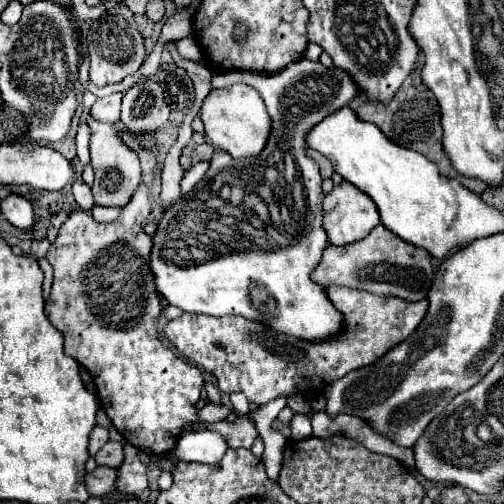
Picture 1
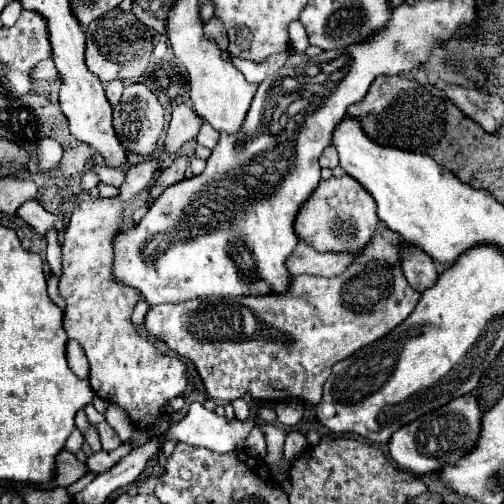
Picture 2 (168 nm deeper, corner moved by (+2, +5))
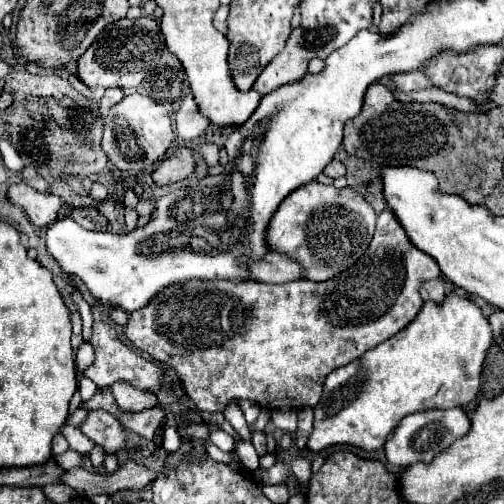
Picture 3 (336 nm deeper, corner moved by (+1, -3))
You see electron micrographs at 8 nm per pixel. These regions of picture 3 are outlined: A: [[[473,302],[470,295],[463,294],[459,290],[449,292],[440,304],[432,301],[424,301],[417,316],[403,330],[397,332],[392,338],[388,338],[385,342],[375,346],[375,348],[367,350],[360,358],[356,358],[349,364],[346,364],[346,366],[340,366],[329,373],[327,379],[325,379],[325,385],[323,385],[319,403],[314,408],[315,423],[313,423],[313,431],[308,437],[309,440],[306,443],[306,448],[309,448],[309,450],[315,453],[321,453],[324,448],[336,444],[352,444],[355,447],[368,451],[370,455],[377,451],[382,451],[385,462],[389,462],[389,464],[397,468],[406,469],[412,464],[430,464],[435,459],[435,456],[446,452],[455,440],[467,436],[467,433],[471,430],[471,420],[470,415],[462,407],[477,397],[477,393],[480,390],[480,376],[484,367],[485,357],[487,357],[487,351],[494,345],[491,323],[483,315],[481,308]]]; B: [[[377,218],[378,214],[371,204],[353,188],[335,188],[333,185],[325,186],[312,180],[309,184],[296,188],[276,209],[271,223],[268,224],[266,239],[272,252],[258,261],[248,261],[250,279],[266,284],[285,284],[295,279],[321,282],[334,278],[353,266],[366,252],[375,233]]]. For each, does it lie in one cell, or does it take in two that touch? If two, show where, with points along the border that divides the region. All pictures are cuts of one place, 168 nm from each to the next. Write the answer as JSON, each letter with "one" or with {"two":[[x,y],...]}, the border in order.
{"A":{"two":[[461,407],[427,409],[405,415],[386,438],[382,451]]},"B":{"two":[[272,251],[280,251],[293,258],[303,268],[304,278]]}}

